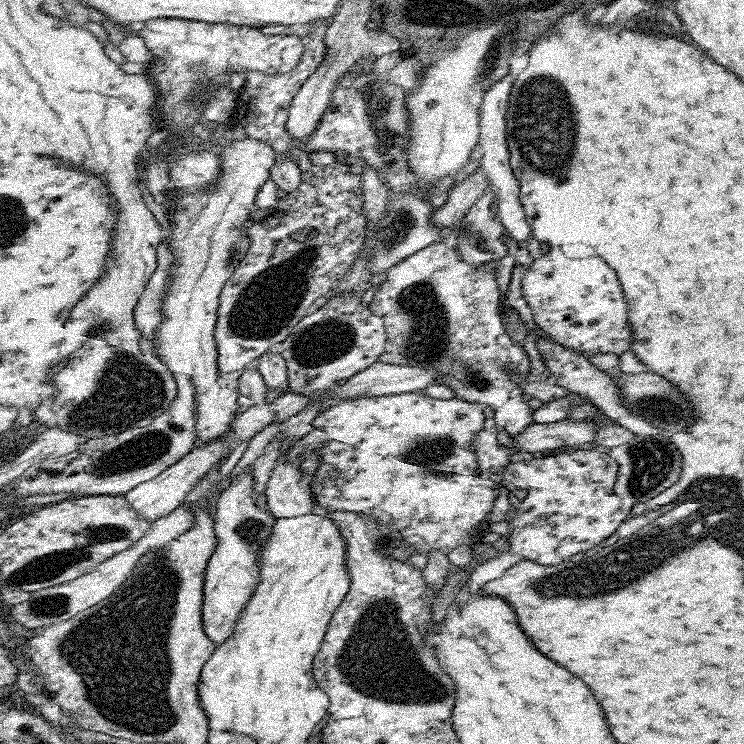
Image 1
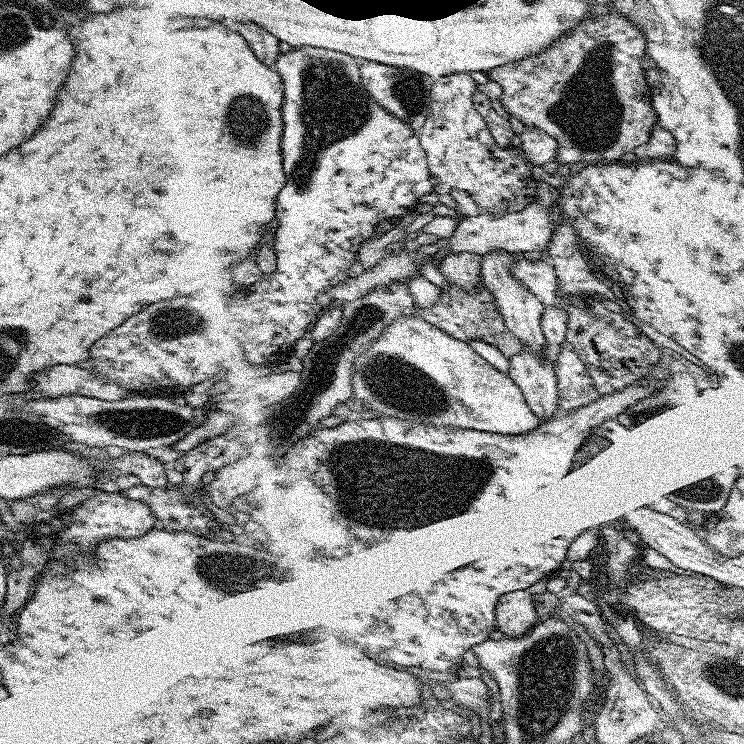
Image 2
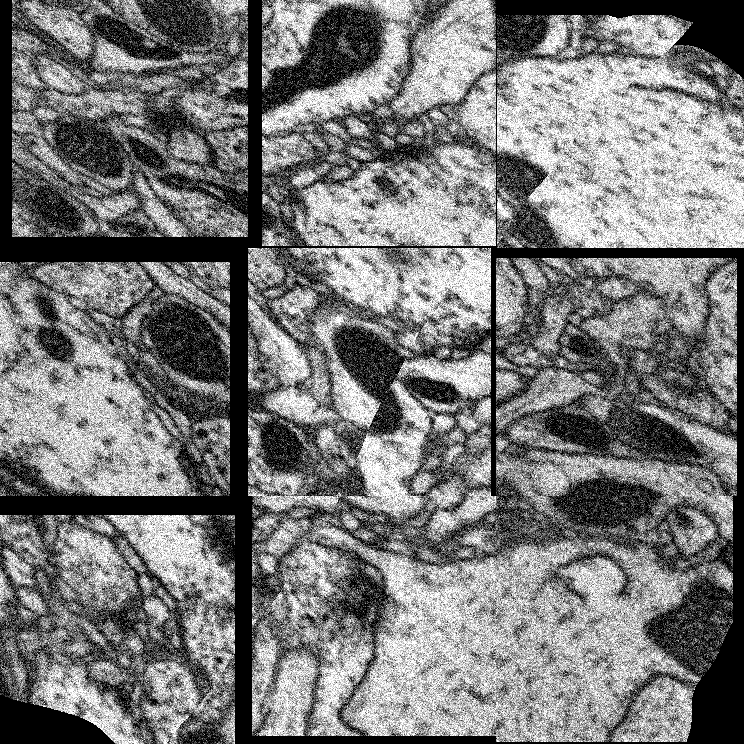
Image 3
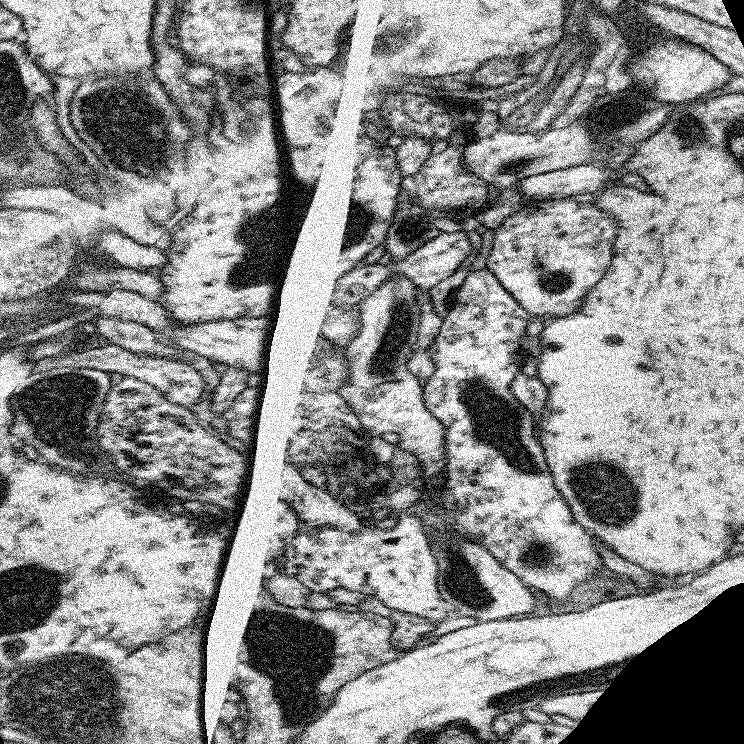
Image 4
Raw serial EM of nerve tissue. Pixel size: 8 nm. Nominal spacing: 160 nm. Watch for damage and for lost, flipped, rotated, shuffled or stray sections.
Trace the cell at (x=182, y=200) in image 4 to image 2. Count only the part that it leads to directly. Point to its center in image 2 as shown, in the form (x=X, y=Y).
(x=513, y=616)

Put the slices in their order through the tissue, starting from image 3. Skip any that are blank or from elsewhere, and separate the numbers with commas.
3, 2, 4, 1

